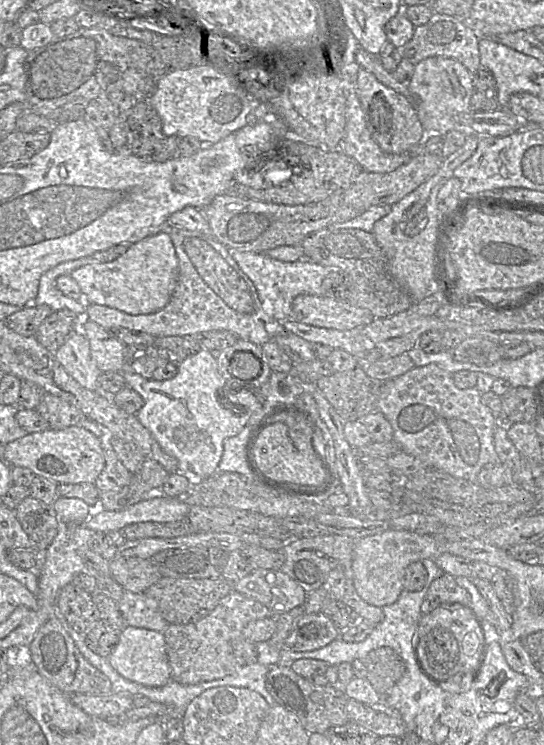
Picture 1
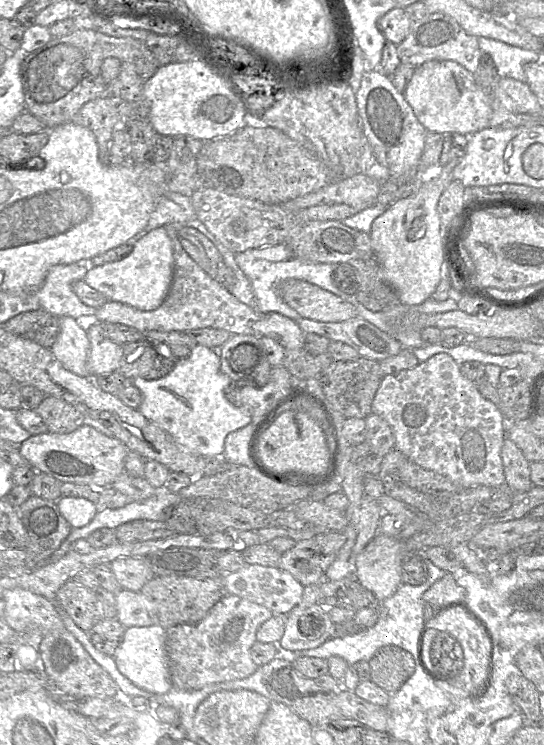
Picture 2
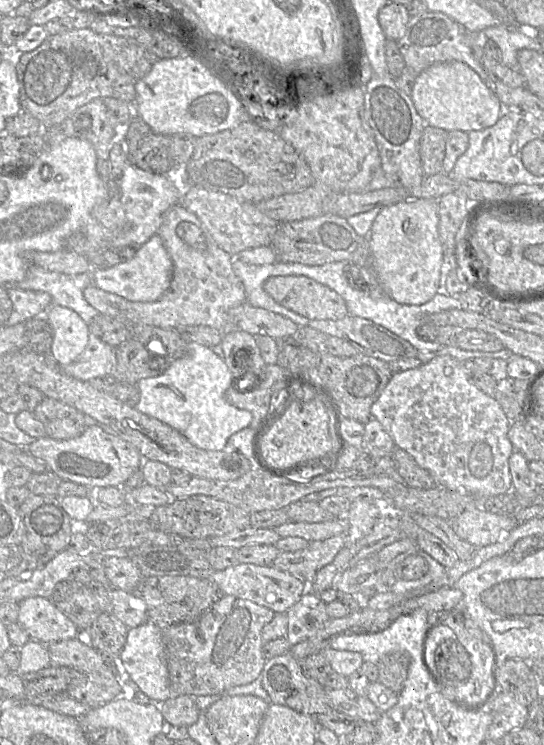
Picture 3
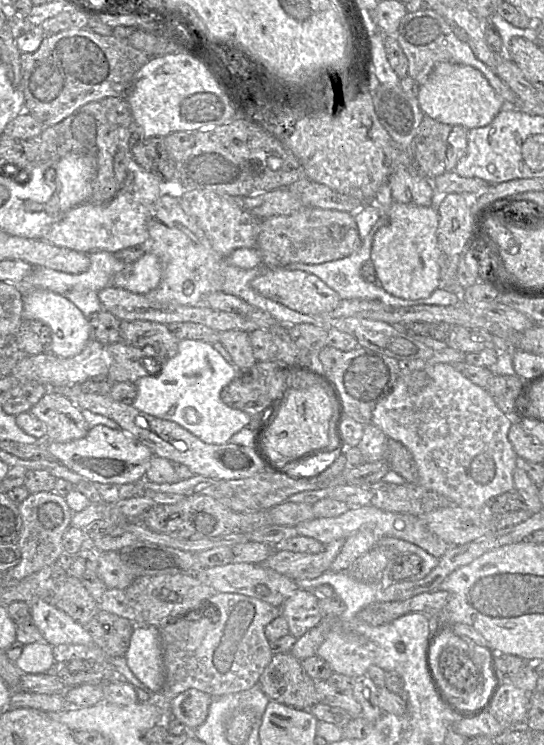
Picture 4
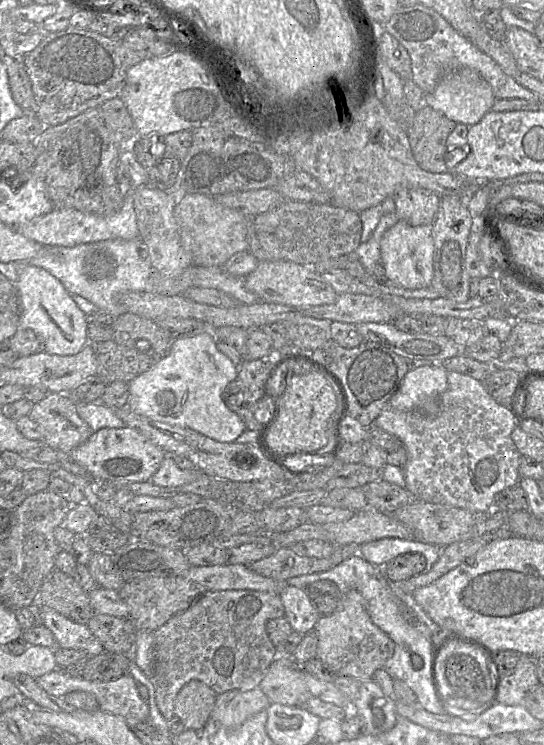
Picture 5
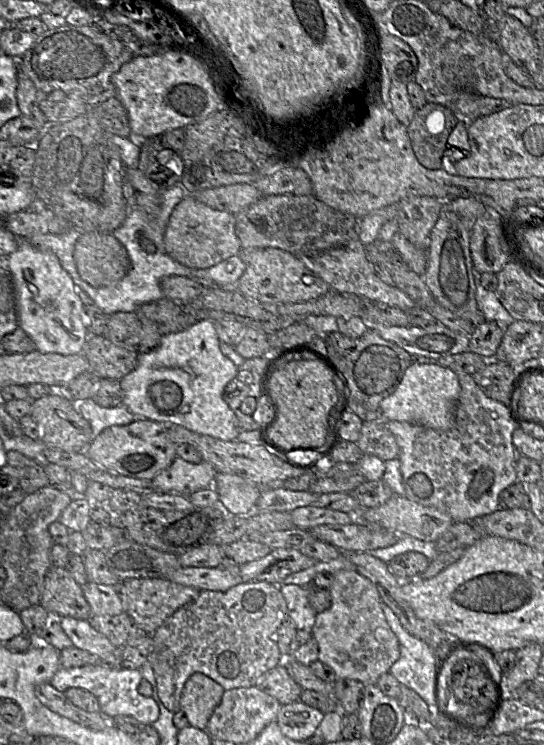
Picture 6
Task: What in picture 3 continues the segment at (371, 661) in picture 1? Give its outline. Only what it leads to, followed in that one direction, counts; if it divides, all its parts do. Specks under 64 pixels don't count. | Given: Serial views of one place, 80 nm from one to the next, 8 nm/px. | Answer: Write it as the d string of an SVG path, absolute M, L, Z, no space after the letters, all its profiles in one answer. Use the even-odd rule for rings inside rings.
M394 651L383 655L375 664L378 668L378 682L399 693L408 676L411 655L407 651Z

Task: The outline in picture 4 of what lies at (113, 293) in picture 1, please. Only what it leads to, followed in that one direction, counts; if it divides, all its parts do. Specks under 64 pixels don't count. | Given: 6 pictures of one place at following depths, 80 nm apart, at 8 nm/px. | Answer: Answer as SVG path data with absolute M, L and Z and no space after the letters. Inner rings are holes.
M146 251L139 259L126 266L112 278L111 286L135 294L147 294L155 289L161 280L162 266L159 258Z

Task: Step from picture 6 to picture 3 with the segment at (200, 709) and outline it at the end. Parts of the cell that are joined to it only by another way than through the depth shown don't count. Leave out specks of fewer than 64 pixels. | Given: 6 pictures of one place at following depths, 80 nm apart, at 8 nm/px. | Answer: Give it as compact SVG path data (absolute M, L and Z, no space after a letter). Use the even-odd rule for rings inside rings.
M180 695L176 698L169 698L159 704L162 715L168 726L189 727L199 719L199 707L196 697L192 695Z

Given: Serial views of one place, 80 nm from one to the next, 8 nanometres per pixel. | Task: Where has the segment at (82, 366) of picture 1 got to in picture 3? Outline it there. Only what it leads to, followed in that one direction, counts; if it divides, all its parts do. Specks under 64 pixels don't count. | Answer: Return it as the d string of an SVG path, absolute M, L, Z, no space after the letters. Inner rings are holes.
M53 303L43 315L53 331L50 356L61 367L70 364L87 346L89 325L75 311Z

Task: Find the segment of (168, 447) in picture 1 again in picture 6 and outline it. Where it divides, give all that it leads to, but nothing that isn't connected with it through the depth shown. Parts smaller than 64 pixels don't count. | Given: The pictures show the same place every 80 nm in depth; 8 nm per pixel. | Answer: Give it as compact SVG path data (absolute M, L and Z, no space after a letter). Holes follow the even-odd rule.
M209 319L196 321L182 331L163 335L156 349L148 353L139 353L135 369L120 380L122 405L136 418L176 424L223 441L237 440L241 429L233 410L223 399L223 392L225 386L237 376L238 367L222 353L219 343L215 323Z

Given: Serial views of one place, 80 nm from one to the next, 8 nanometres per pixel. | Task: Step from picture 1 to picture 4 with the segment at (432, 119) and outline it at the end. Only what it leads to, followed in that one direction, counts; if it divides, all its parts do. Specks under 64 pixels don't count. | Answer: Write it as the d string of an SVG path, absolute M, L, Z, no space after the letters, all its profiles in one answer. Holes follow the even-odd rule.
M440 62L433 67L426 80L419 85L417 101L425 115L467 130L487 126L503 109L515 109L512 104L505 104L479 70L454 62Z

